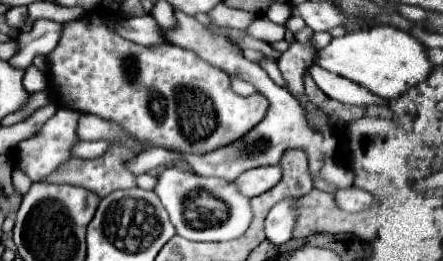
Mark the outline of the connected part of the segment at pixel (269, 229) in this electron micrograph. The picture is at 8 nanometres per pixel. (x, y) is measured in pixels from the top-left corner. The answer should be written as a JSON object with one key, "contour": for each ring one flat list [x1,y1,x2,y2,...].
{"contour":[[284,199,268,213,264,233,272,245,284,245,288,239,292,239,292,225,296,221,296,211,292,209,294,203,296,199]]}

